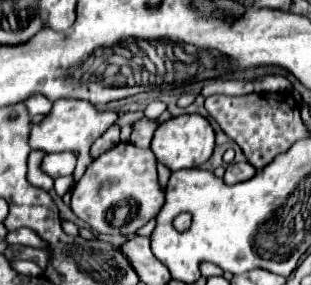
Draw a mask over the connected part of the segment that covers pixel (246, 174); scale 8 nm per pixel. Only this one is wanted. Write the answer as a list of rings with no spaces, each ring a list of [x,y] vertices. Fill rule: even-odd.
[[[246,161],[242,163],[230,163],[226,167],[226,173],[224,173],[224,183],[226,185],[234,185],[234,183],[242,183],[242,181],[248,181],[250,177],[254,177],[256,169],[252,165],[248,165]]]

